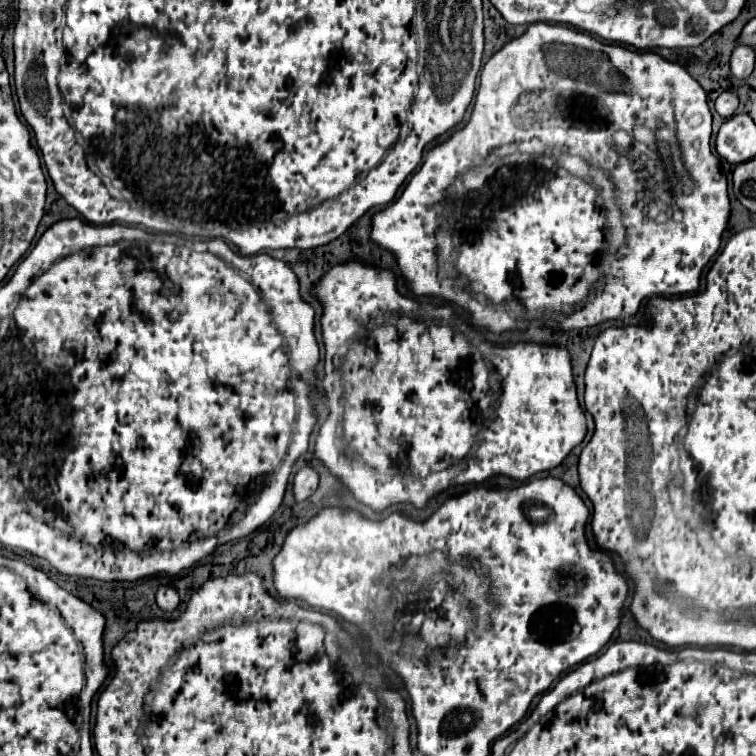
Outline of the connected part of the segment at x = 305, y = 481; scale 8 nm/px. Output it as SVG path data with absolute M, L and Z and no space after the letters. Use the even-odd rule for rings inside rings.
M306 466L296 472L296 476L292 480L292 492L294 492L296 502L302 502L308 496L312 496L316 488L318 488L318 474L314 468Z

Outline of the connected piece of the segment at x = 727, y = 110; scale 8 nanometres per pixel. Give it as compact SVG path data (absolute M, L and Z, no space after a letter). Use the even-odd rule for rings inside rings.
M722 92L718 98L716 98L716 104L714 104L716 112L722 116L722 118L730 118L736 114L738 110L738 96L734 92Z

